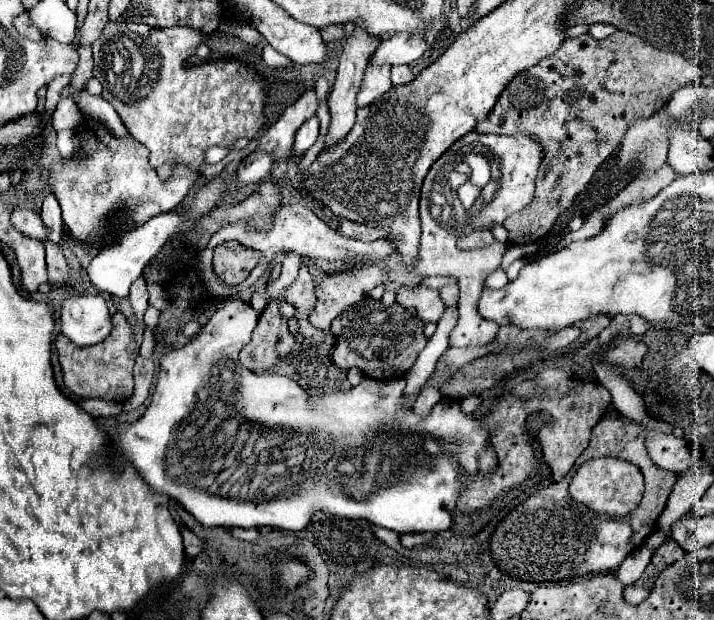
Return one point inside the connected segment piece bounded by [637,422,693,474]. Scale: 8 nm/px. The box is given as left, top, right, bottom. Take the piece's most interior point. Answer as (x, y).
(671, 453)

